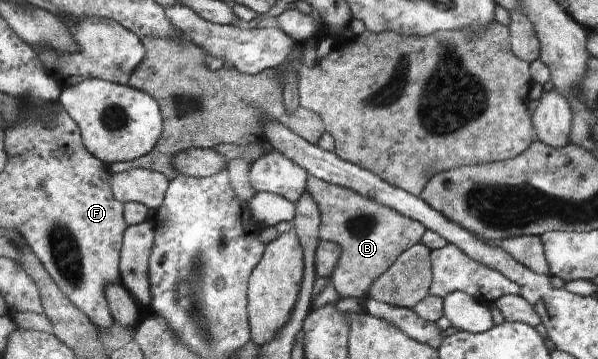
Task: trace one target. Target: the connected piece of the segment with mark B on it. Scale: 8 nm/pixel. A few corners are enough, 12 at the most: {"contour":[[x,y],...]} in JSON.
{"contour":[[308,176],[340,299],[370,287],[426,227]]}

